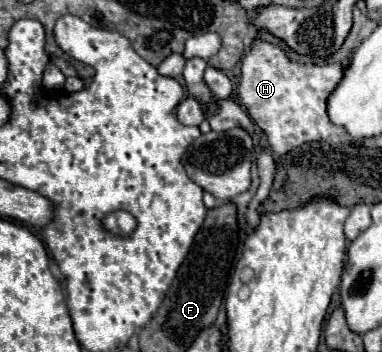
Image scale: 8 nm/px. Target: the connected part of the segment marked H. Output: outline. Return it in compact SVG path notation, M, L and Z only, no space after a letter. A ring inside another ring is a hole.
M254 41L254 43L252 43L248 55L246 55L244 61L242 61L242 79L240 79L240 87L238 87L238 97L240 97L242 105L248 109L248 115L252 117L252 121L266 133L268 143L270 143L270 149L272 149L274 153L278 153L278 157L284 157L284 155L288 153L288 149L296 149L296 147L306 145L306 143L310 143L310 141L320 141L320 139L326 139L326 137L330 137L330 135L344 135L344 129L342 129L342 127L336 127L334 123L330 123L330 119L328 119L328 115L326 115L326 99L328 99L328 95L332 93L332 89L338 85L338 81L342 79L346 65L348 65L348 63L344 63L344 65L302 65L302 63L292 63L292 61L288 61L288 57L284 55L284 51L282 51L280 47L274 47L274 45L270 45L270 43L262 43L262 41Z

